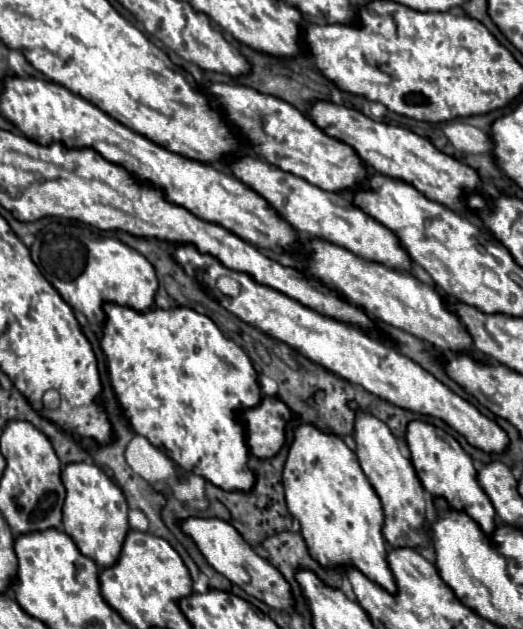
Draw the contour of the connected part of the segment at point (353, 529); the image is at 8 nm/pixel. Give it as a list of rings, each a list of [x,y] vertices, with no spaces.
[[[314,425],[296,427],[284,465],[284,491],[288,513],[300,521],[300,533],[312,559],[328,569],[354,567],[388,593],[398,591],[386,561],[388,543],[382,535],[382,505],[354,451],[340,437],[326,437]]]

